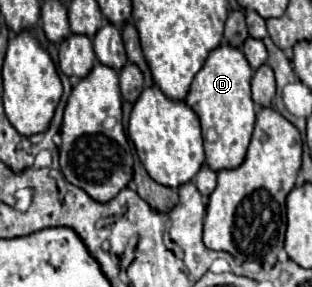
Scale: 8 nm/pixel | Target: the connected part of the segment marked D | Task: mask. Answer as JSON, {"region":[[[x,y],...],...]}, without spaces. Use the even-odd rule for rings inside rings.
{"region":[[[228,45],[216,47],[204,67],[196,73],[192,87],[186,97],[186,105],[200,119],[204,149],[206,149],[206,167],[212,171],[236,169],[242,165],[252,129],[254,129],[254,101],[250,97],[250,79],[252,69],[240,49],[228,49]]]}

